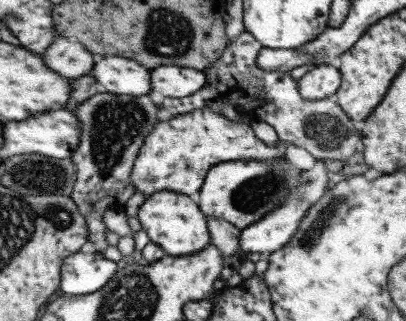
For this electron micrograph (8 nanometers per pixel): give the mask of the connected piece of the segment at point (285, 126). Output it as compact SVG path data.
M243 30L238 37L229 41L224 55L209 69L208 81L189 97L166 97L159 109L164 117L175 117L179 114L193 113L208 109L221 112L222 103L234 107L238 114L261 119L271 125L279 141L302 147L315 159L325 161L346 160L353 152L363 151L360 132L354 128L354 122L339 108L337 99L328 96L319 100L303 100L298 94L297 80L290 77L289 72L266 71L259 68L258 55L263 47L249 31Z

